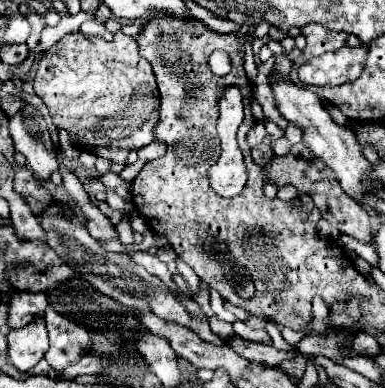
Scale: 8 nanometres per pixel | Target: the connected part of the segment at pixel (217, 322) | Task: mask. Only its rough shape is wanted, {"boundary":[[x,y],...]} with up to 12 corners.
{"boundary":[[208,319],[210,328],[223,343],[235,337],[231,323]]}

